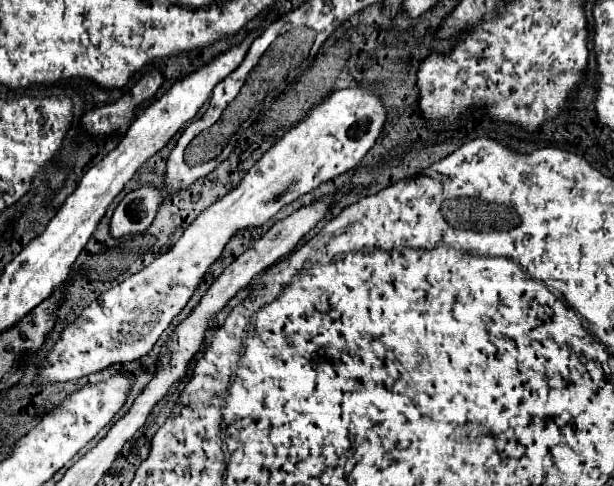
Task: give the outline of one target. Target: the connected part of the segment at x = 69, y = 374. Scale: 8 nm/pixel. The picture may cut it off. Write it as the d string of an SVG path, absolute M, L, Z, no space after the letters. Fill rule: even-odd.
M340 89L332 93L324 103L314 107L306 119L302 119L292 131L288 131L274 147L270 147L262 159L256 161L256 165L246 173L246 177L240 181L240 185L224 195L220 201L210 205L206 211L202 211L182 233L182 237L176 241L176 245L160 255L156 261L152 261L146 269L140 273L134 273L124 283L114 285L112 289L104 291L92 305L88 305L82 315L70 323L64 331L60 341L54 345L54 349L48 353L46 361L42 363L42 381L70 381L78 379L96 371L102 371L110 365L126 365L132 363L154 347L158 337L164 333L164 329L172 323L172 319L184 309L212 263L222 255L226 243L242 229L248 227L260 227L270 217L274 217L284 205L296 201L300 195L312 191L320 183L334 179L342 175L344 171L356 167L362 157L368 153L368 149L378 139L382 125L386 119L386 111L378 99L376 93L356 89Z

